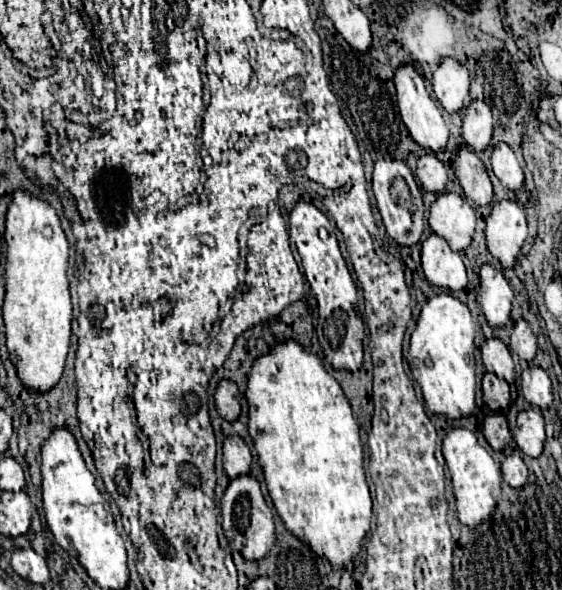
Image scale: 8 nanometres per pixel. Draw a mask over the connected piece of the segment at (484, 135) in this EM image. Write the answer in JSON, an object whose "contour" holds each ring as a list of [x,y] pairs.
{"contour":[[[472,100],[464,114],[464,126],[462,126],[462,138],[464,142],[474,148],[476,152],[488,148],[492,138],[492,112],[490,106],[482,100]]]}

